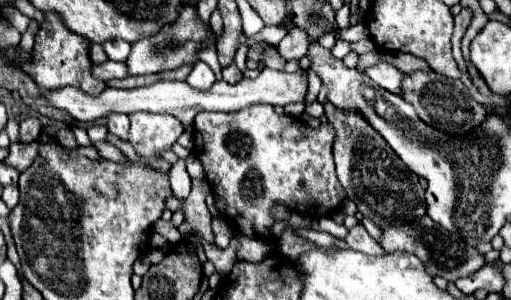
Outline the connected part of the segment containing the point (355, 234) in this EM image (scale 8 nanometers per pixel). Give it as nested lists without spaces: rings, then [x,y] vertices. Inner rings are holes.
[[[355,225],[353,229],[349,229],[349,235],[345,241],[355,251],[363,251],[367,255],[385,255],[383,247],[379,247],[379,243],[369,237],[369,233],[365,231],[363,225]]]

